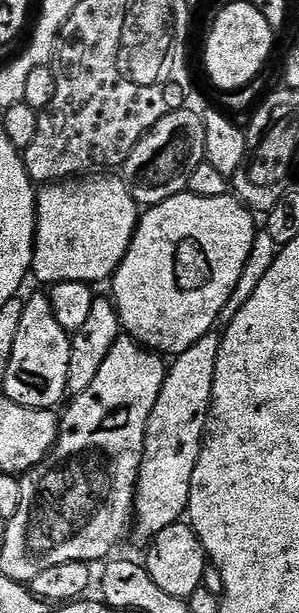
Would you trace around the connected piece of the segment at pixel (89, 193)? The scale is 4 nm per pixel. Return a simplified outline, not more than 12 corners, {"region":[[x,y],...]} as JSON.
{"region":[[119,176],[36,194],[32,273],[107,282],[142,213]]}

